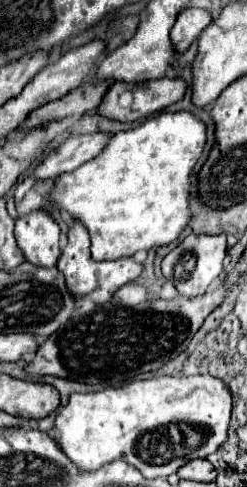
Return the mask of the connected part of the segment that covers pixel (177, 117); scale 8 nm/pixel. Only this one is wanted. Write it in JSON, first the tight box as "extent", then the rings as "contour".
{"extent":[47,111,205,261],"contour":[[[163,111],[135,129],[115,133],[103,153],[83,163],[71,173],[63,173],[55,179],[47,201],[61,213],[69,213],[73,221],[85,225],[91,235],[93,259],[111,261],[119,257],[133,257],[137,251],[149,251],[173,243],[181,229],[189,223],[187,195],[189,195],[189,173],[195,167],[205,145],[205,123],[187,111],[169,113]]]}

